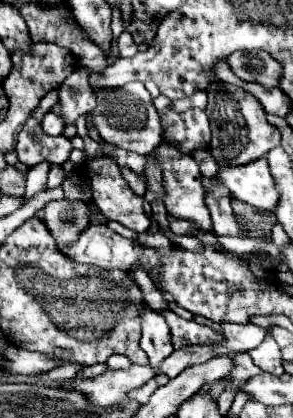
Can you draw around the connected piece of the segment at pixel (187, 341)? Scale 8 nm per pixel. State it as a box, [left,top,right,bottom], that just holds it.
[156,309,222,349]

